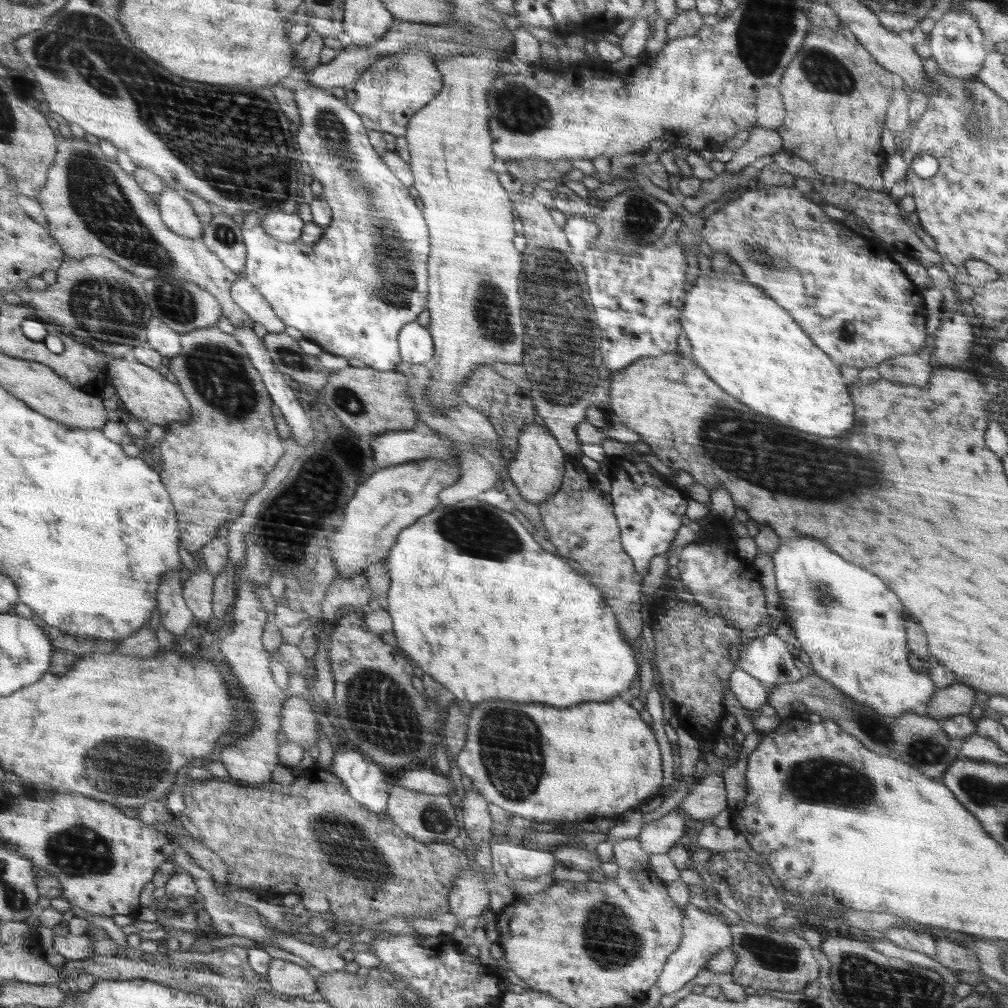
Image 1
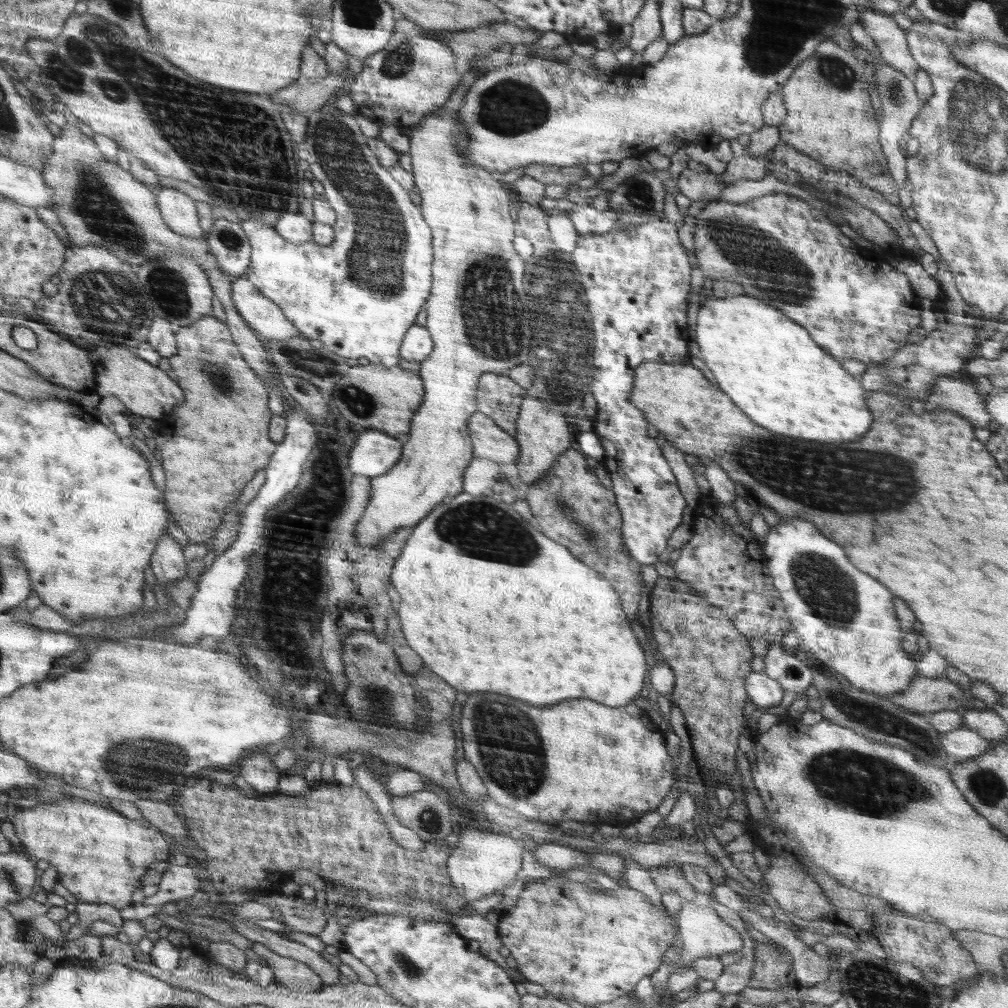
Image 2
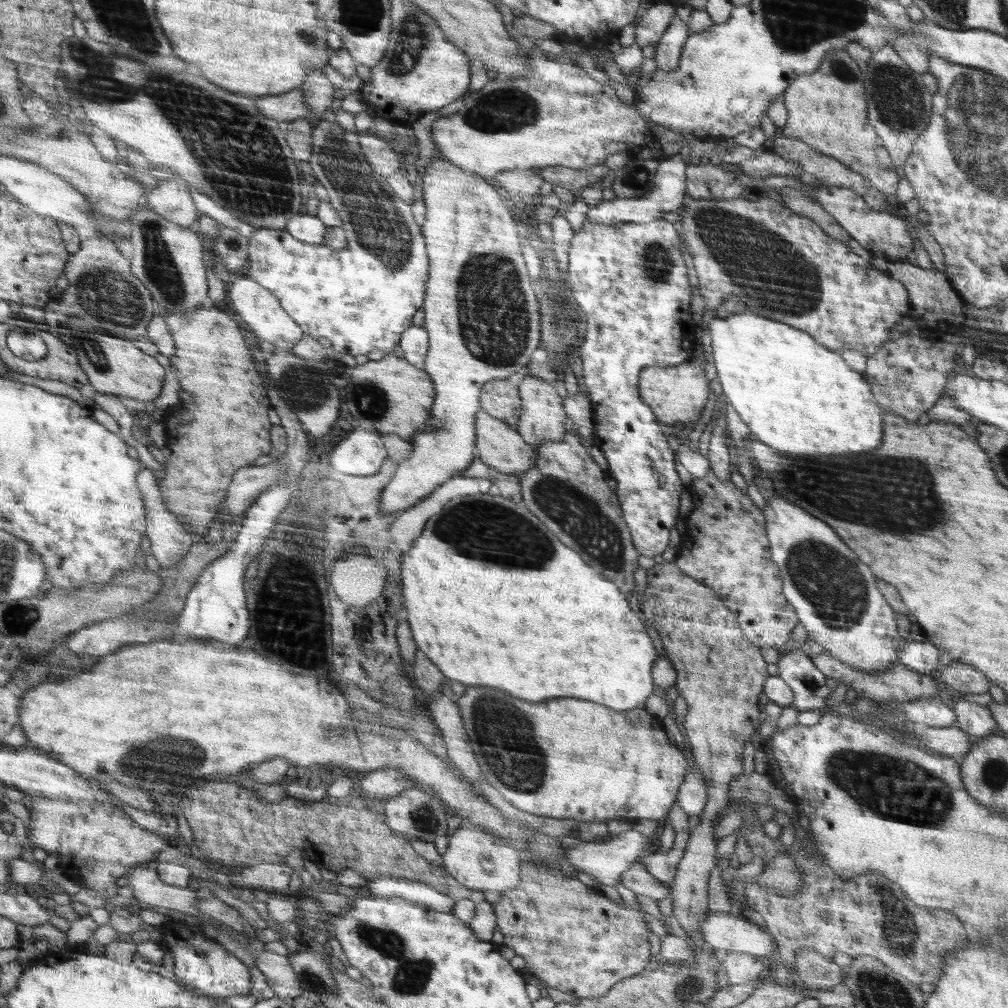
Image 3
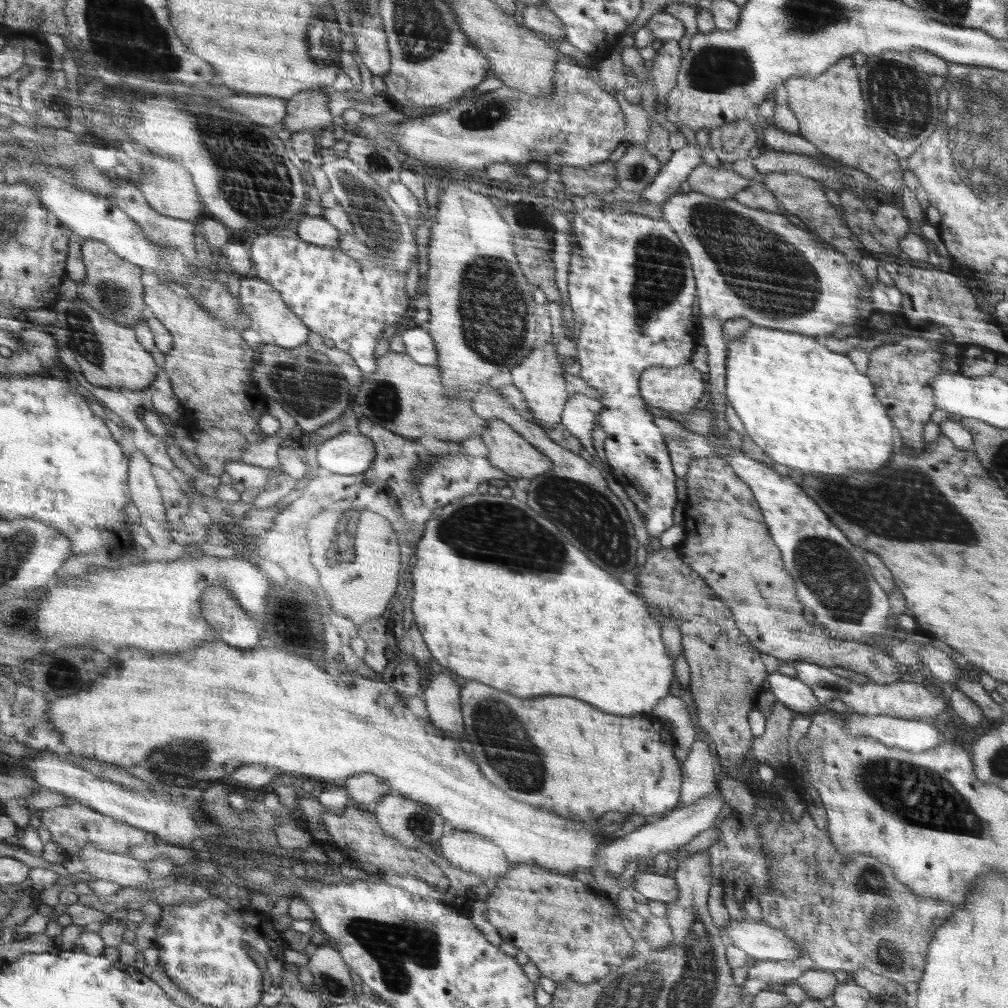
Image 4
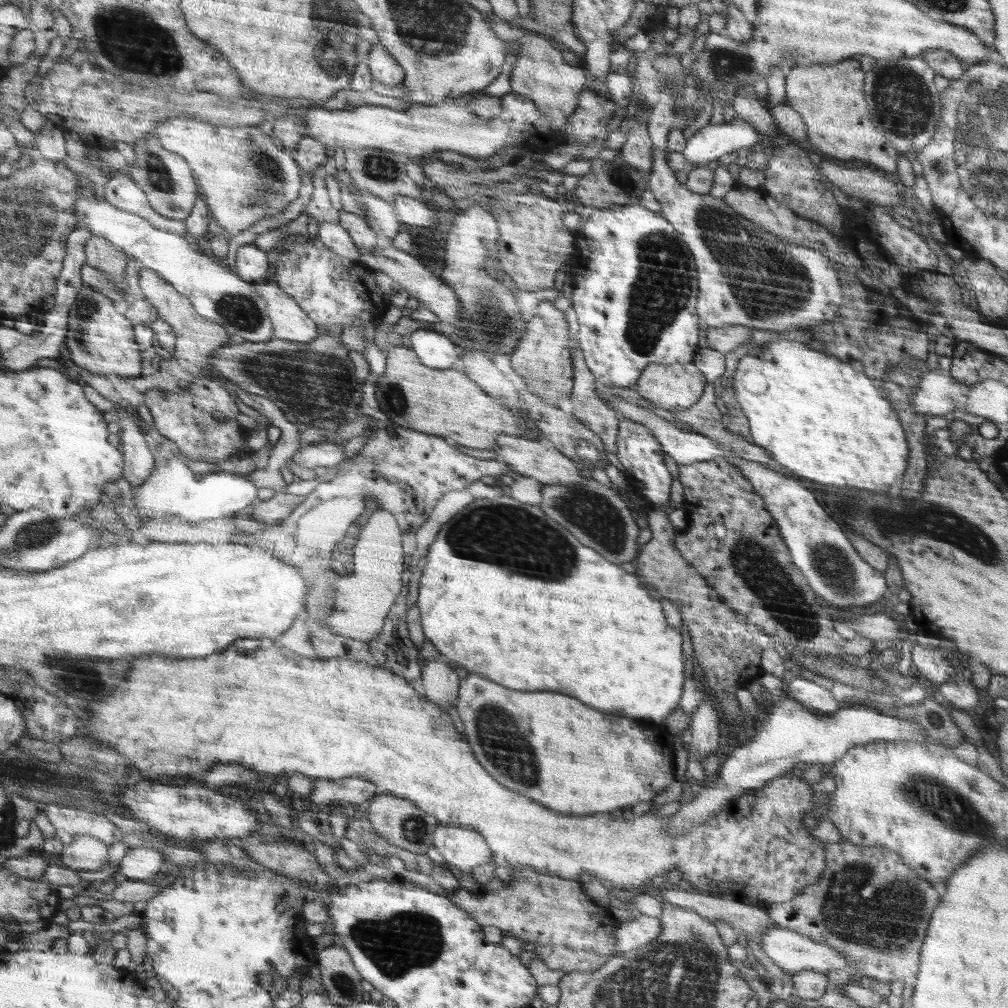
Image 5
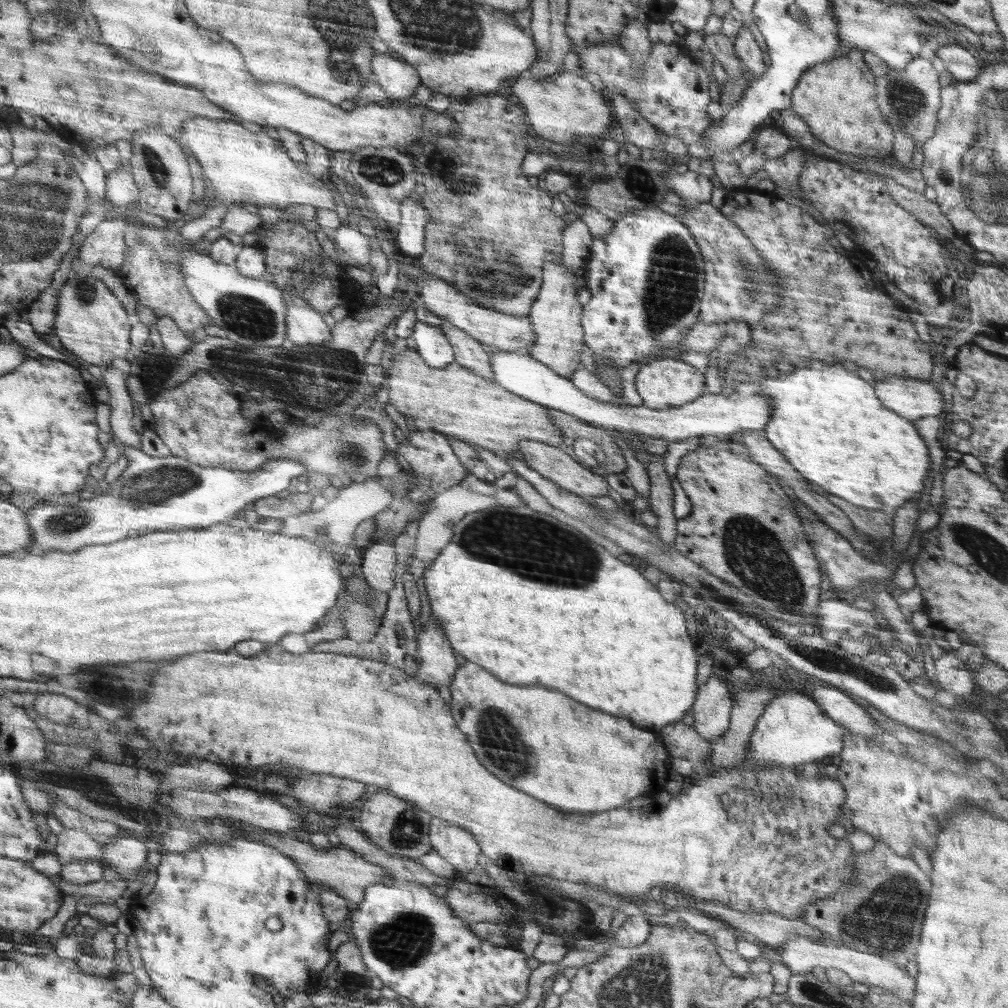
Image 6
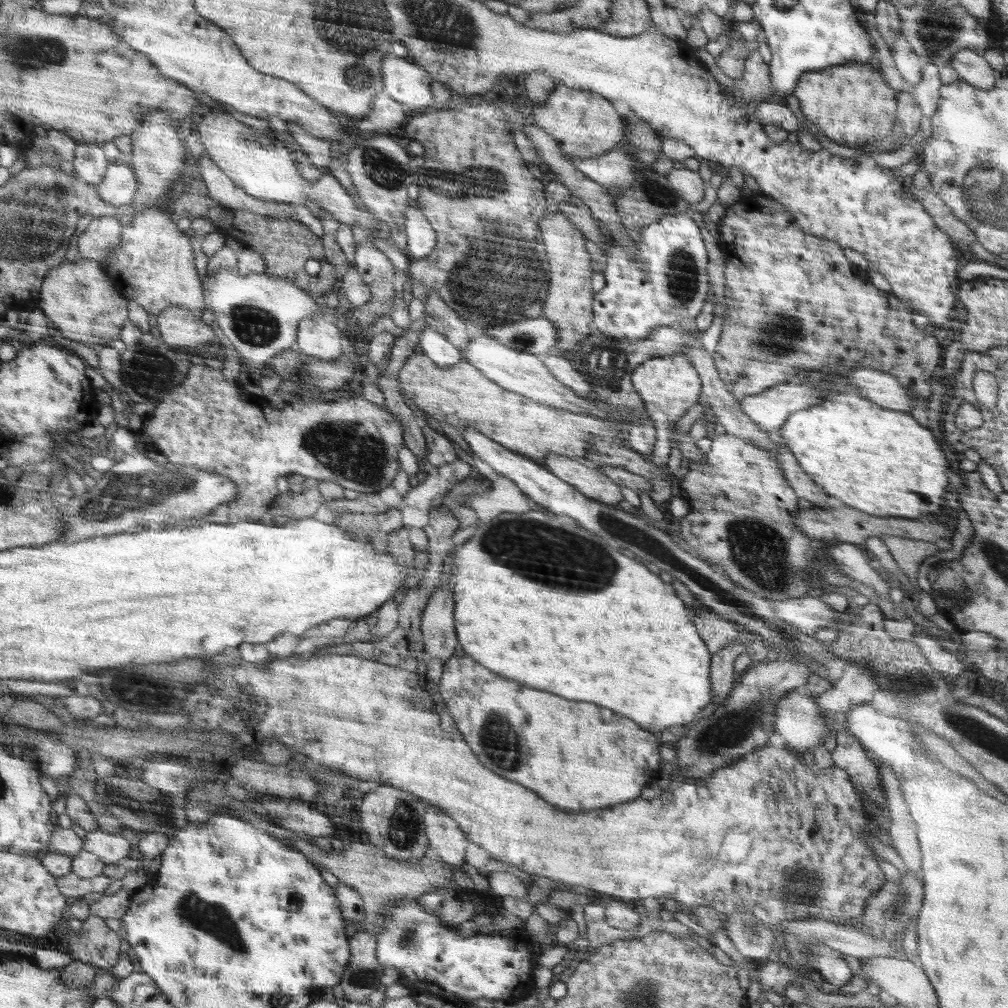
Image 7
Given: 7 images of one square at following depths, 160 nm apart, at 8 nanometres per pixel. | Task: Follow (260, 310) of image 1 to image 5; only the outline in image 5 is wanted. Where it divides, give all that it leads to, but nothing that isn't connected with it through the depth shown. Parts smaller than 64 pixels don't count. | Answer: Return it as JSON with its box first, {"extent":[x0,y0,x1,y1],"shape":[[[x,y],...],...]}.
{"extent":[252,282,319,343],"shape":[[[252,282],[252,290],[266,300],[273,339],[306,343],[319,336],[316,324],[274,282]]]}

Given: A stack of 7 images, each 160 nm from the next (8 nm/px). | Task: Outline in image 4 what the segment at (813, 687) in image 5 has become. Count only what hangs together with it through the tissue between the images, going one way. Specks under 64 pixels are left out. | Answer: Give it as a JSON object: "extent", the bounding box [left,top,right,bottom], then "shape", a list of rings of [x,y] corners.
{"extent":[767,671,820,713],"shape":[[[776,671],[768,677],[767,684],[768,690],[790,710],[814,713],[820,708],[819,699],[811,687],[796,677]]]}

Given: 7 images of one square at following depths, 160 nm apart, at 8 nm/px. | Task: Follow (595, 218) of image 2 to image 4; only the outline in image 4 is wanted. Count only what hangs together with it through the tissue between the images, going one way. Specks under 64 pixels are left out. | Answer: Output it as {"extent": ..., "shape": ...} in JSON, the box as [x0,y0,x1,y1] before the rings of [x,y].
{"extent":[641,142,703,207],"shape":[[[691,142],[672,153],[666,164],[661,165],[660,172],[651,180],[650,186],[641,191],[641,202],[662,207],[673,194],[679,192],[680,184],[687,180],[692,170],[703,164],[700,145]]]}

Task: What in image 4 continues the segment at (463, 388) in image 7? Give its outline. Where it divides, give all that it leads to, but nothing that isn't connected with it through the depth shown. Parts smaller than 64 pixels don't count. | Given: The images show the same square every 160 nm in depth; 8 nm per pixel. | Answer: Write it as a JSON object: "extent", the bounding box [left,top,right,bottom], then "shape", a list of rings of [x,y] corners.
{"extent":[356,352,491,446],"shape":[[[394,352],[378,358],[378,369],[367,377],[362,376],[362,382],[358,385],[358,392],[356,392],[356,402],[360,402],[365,410],[363,417],[372,423],[410,439],[430,434],[463,446],[466,445],[466,440],[471,434],[482,434],[486,432],[487,426],[491,425],[491,422],[476,415],[470,404],[472,401],[472,398],[467,398],[463,392],[457,392],[456,397],[447,394],[442,382],[442,371],[437,365],[418,364],[412,360],[412,357]]]}

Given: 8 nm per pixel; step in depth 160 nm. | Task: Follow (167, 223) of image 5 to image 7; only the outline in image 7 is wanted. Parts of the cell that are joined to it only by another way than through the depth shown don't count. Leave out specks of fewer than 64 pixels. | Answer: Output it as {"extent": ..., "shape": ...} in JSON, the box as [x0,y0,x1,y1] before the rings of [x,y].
{"extent":[100,160,140,206],"shape":[[[118,160],[111,162],[109,171],[100,184],[102,198],[114,206],[126,206],[135,200],[140,188],[139,175],[131,161]]]}

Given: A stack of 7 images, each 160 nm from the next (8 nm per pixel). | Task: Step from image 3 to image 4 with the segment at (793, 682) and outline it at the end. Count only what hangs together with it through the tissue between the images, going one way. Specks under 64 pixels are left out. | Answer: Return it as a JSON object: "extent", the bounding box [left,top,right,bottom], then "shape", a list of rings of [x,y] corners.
{"extent":[793,661,946,721],"shape":[[[793,661],[796,669],[796,678],[806,683],[818,697],[820,704],[826,704],[830,700],[842,700],[848,705],[849,711],[853,710],[860,714],[888,715],[896,718],[927,719],[934,721],[936,716],[946,710],[946,703],[941,697],[930,693],[919,678],[912,677],[912,680],[893,682],[892,684],[876,684],[875,682],[863,685],[852,683],[849,679],[840,677],[828,667],[823,667],[804,661]]]}

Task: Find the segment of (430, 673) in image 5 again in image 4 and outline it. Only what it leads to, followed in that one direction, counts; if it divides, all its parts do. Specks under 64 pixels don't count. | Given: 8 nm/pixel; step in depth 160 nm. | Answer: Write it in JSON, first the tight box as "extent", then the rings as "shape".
{"extent":[422,670,465,743],"shape":[[[445,670],[438,674],[432,673],[426,690],[422,691],[429,720],[446,730],[458,743],[465,738],[460,693],[461,688],[455,676],[450,676]]]}

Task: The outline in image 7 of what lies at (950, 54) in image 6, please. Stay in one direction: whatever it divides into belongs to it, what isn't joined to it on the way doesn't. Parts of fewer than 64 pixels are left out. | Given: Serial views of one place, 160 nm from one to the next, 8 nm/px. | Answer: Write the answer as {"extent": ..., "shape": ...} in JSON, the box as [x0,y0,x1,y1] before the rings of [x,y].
{"extent":[951,49,1000,90],"shape":[[[962,49],[952,58],[951,66],[958,72],[959,80],[974,87],[990,90],[1000,78],[1000,73],[992,69],[983,55],[972,49]]]}

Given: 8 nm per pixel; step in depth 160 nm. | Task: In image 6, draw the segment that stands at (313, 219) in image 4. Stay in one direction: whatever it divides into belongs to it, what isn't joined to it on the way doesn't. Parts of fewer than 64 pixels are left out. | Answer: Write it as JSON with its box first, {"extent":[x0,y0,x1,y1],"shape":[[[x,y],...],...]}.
{"extent":[334,224,371,266],"shape":[[[348,224],[340,225],[334,231],[334,242],[340,250],[344,250],[361,266],[370,262],[371,242],[366,231],[348,226]]]}

